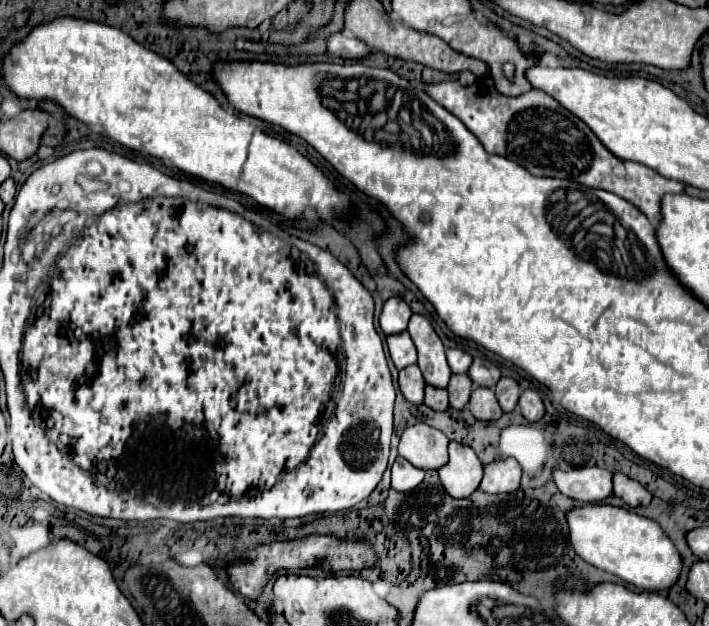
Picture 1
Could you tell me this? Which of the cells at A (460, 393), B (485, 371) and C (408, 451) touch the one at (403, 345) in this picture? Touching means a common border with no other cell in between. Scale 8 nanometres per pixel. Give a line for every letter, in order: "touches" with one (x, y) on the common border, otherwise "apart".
A: apart
B: apart
C: apart

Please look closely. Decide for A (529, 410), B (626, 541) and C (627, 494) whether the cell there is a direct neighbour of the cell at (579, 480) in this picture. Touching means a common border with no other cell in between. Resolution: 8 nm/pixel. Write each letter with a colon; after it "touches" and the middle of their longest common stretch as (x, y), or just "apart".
A: apart
B: touches (591, 502)
C: touches (612, 482)

